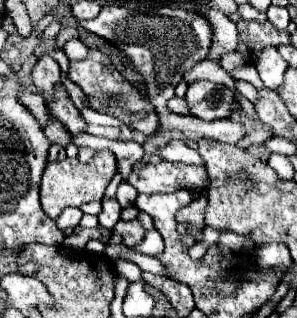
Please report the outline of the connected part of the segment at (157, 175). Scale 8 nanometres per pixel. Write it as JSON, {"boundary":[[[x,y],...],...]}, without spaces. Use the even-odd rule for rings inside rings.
{"boundary":[[[159,162],[159,164],[139,164],[131,168],[127,178],[137,192],[143,194],[157,194],[157,192],[177,192],[181,188],[189,192],[203,192],[209,184],[205,166],[187,166],[187,164],[173,164],[173,162]]]}

